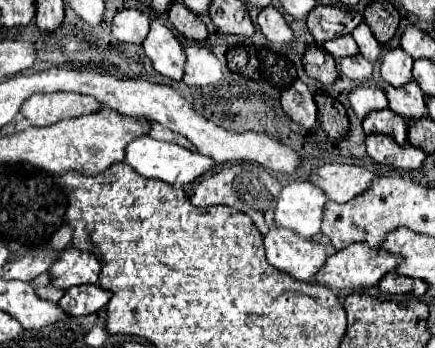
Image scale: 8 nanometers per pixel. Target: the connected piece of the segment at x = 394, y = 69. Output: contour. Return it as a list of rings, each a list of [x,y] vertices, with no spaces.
[[[393,48],[381,58],[381,78],[391,86],[403,86],[413,80],[411,76],[413,58],[403,48]]]

